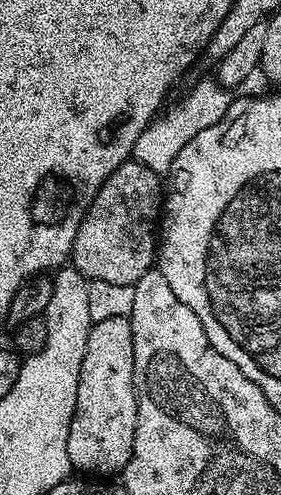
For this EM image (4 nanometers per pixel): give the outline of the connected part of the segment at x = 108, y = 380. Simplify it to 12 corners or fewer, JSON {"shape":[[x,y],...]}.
{"shape":[[129,317],[90,327],[68,432],[86,476],[117,475],[138,395]]}

